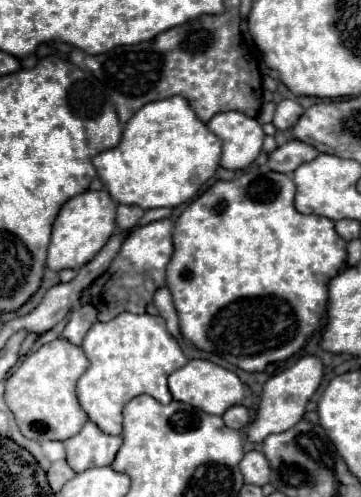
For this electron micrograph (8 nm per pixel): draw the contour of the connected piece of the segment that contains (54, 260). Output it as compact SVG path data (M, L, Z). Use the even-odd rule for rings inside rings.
M106 189L84 191L68 199L68 203L64 203L62 209L58 211L58 217L52 225L46 267L52 271L62 271L62 269L80 269L84 263L88 263L104 247L104 243L108 243L110 235L114 233L116 207L118 203L110 197Z

